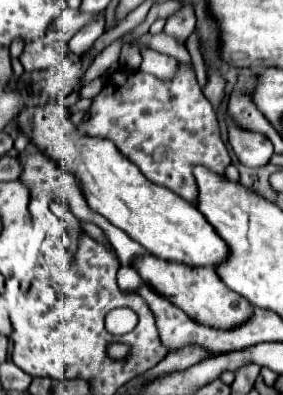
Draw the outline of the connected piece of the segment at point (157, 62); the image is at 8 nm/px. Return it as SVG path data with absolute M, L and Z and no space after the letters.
M141 46L141 54L143 54L143 64L139 68L141 72L153 74L159 80L171 80L175 76L179 62L173 56L155 52L155 50L147 48L147 46Z

